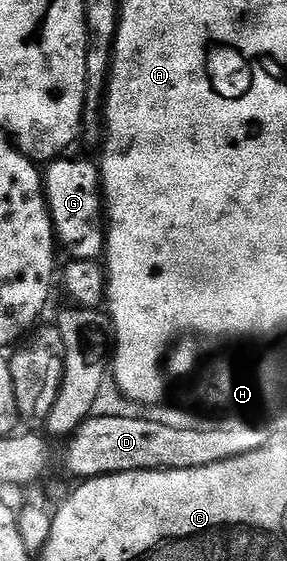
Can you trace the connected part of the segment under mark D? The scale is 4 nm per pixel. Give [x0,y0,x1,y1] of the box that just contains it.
[65,413,270,480]

